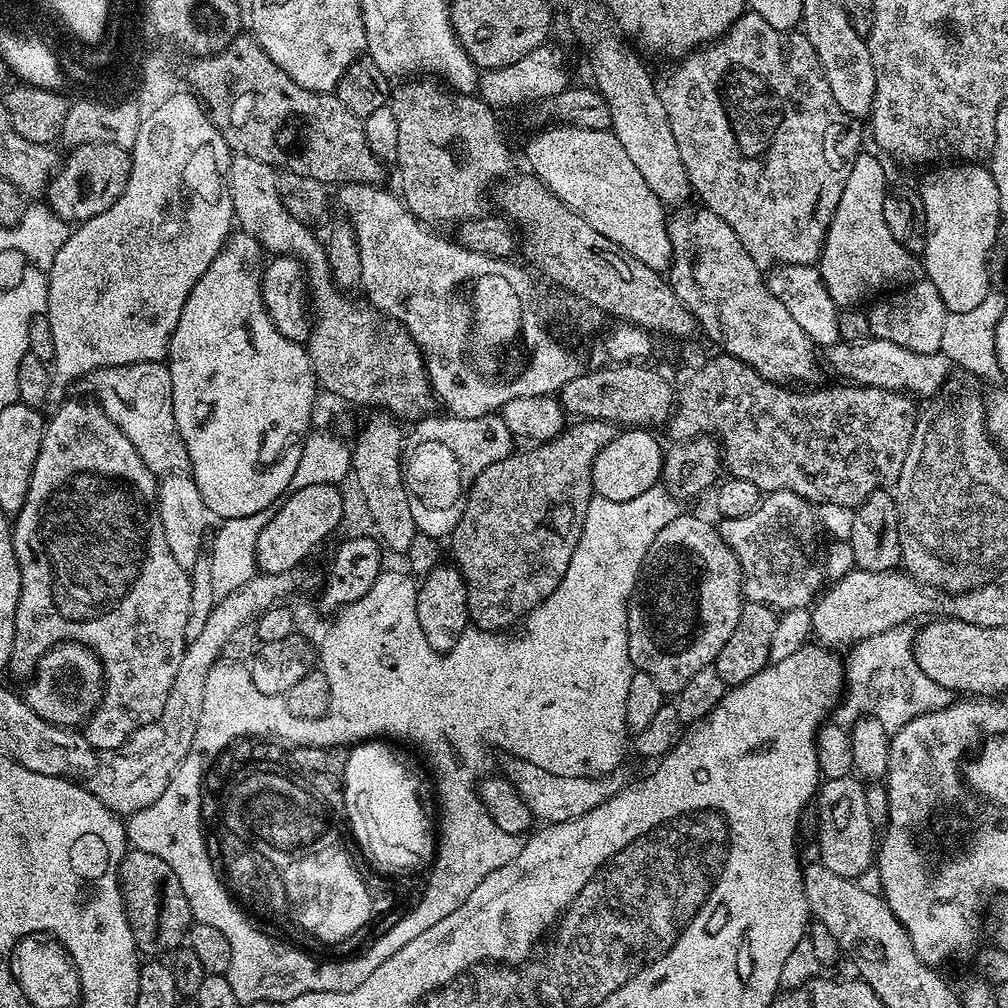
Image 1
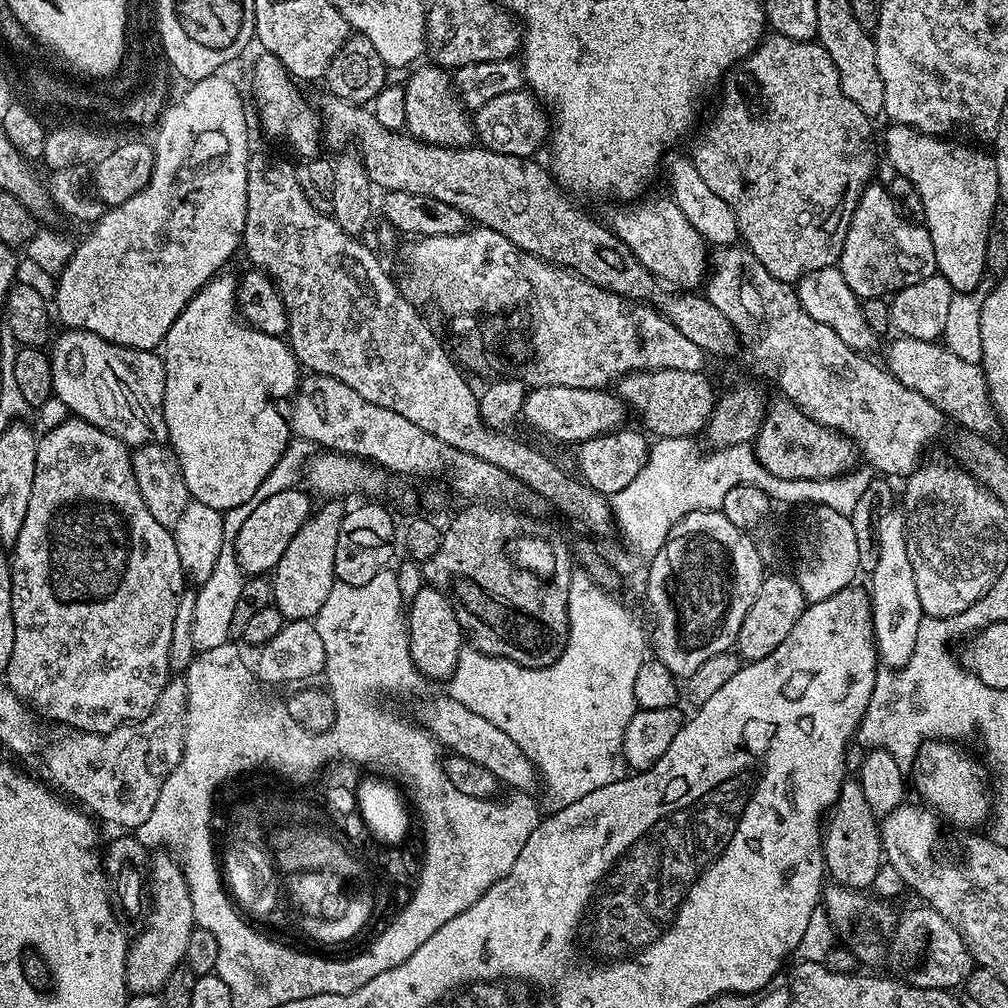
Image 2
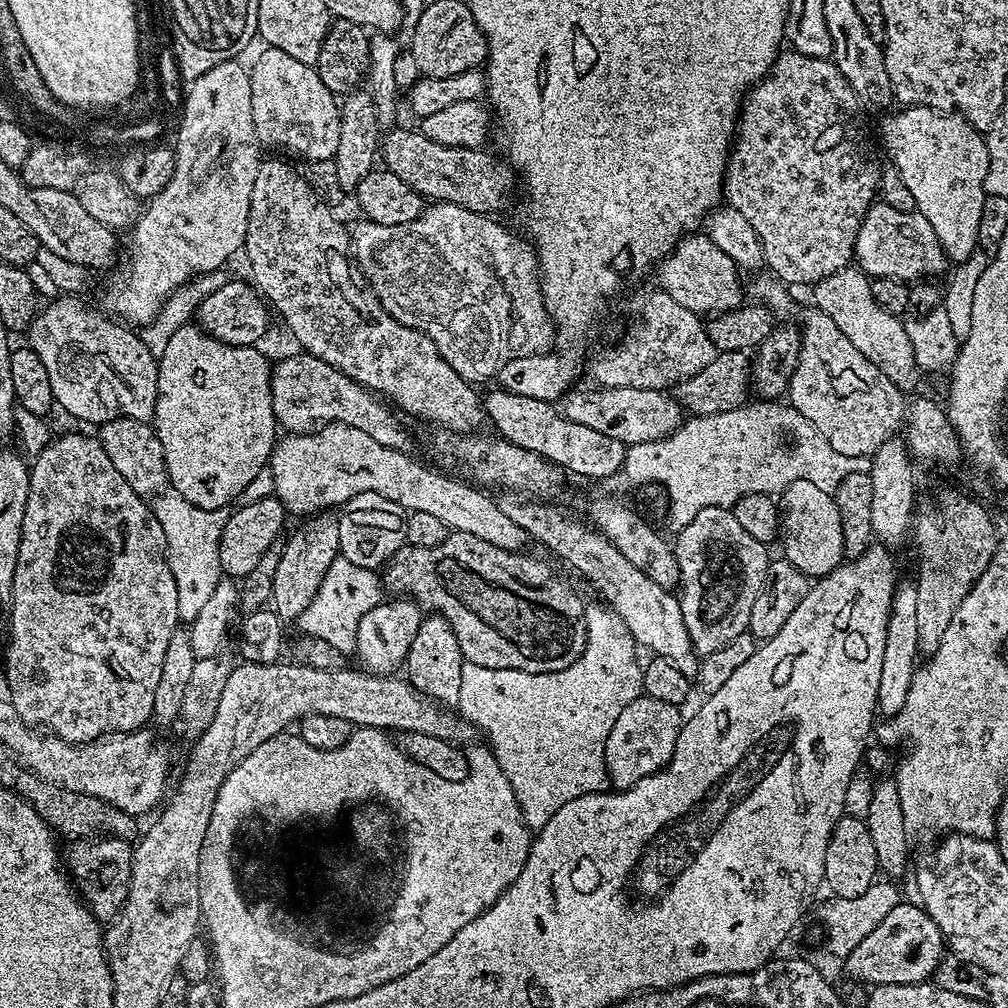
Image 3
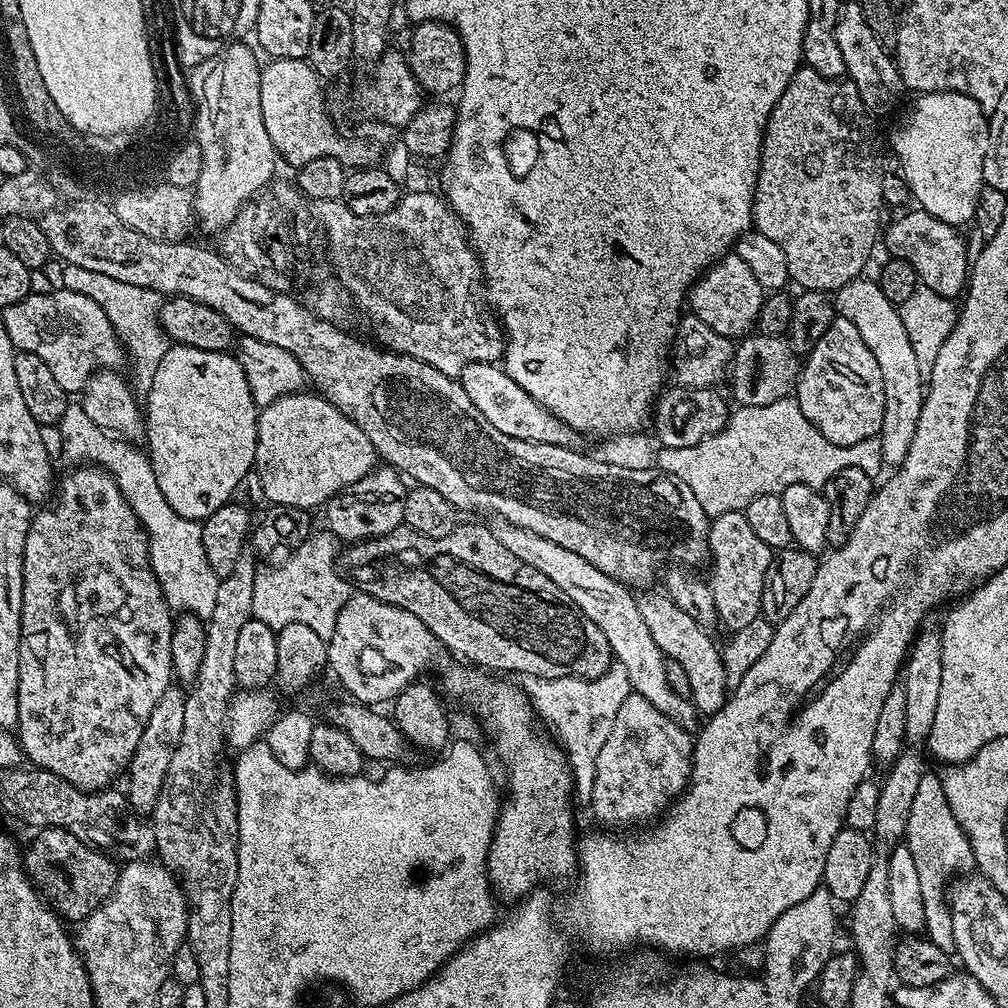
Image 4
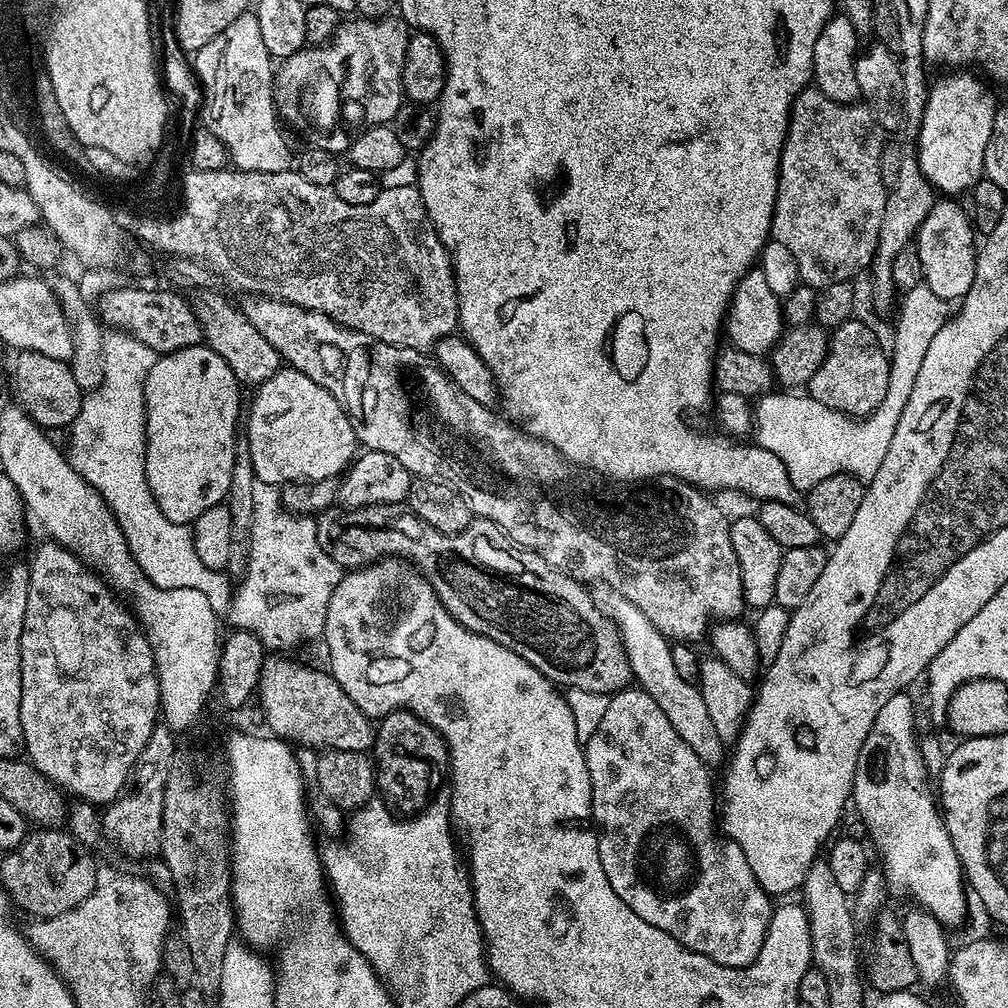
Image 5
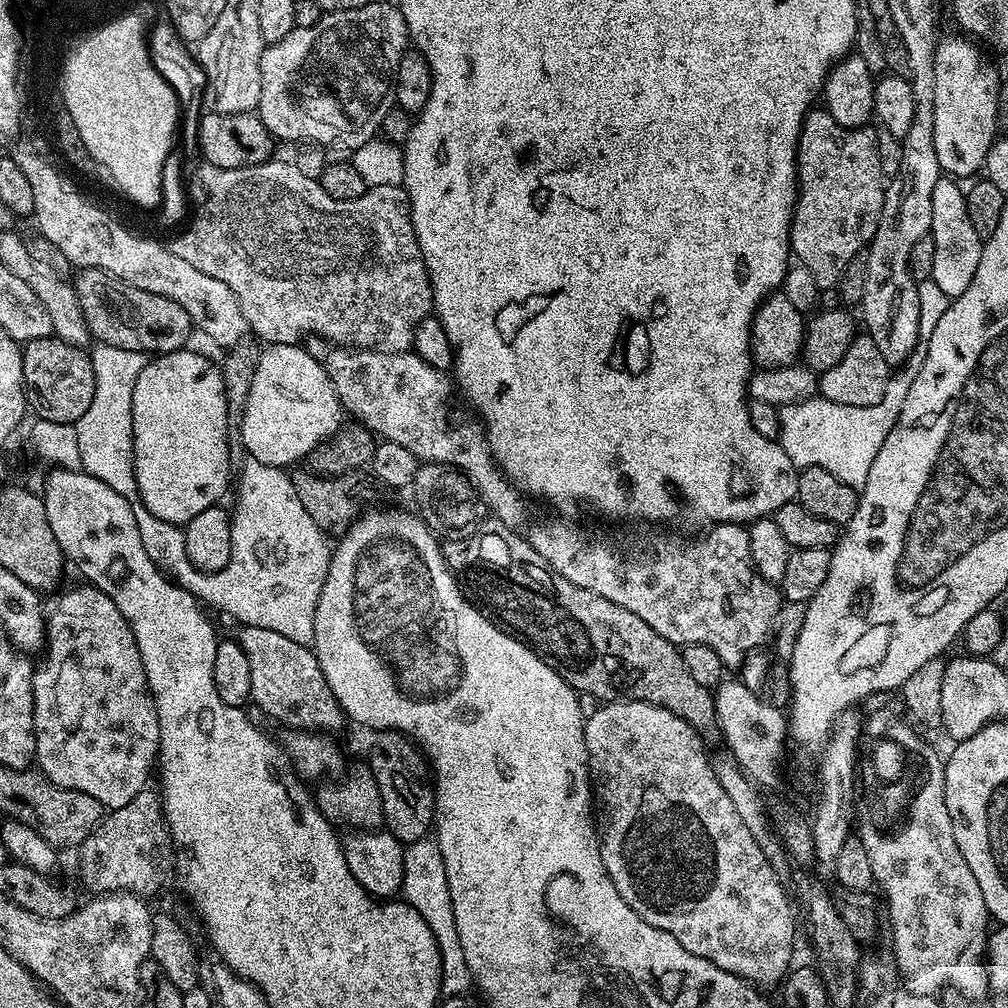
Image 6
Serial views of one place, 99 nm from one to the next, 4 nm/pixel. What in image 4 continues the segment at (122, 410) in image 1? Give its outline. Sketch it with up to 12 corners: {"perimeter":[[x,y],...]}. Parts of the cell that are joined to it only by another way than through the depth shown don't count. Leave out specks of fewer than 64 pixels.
{"perimeter":[[63,287],[5,307],[12,347],[83,393],[126,360],[106,310]]}

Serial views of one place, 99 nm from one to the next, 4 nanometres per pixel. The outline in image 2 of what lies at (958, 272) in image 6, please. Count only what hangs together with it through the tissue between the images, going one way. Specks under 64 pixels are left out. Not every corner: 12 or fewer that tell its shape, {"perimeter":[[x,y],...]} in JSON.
{"perimeter":[[887,187],[858,198],[838,261],[861,301],[937,275]]}

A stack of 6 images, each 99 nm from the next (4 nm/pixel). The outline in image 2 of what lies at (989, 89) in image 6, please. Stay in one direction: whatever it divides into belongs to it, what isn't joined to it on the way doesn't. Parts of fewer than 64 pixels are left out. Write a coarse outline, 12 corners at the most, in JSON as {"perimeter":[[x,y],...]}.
{"perimeter":[[901,124],[884,132],[913,183],[937,273],[985,279],[1001,203],[995,159]]}

